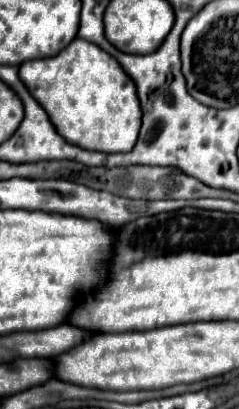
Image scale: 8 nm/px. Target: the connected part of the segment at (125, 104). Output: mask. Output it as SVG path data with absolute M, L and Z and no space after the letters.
M74 39L56 57L20 65L20 81L46 109L56 131L72 145L100 153L128 153L136 145L142 109L132 79L106 51Z

